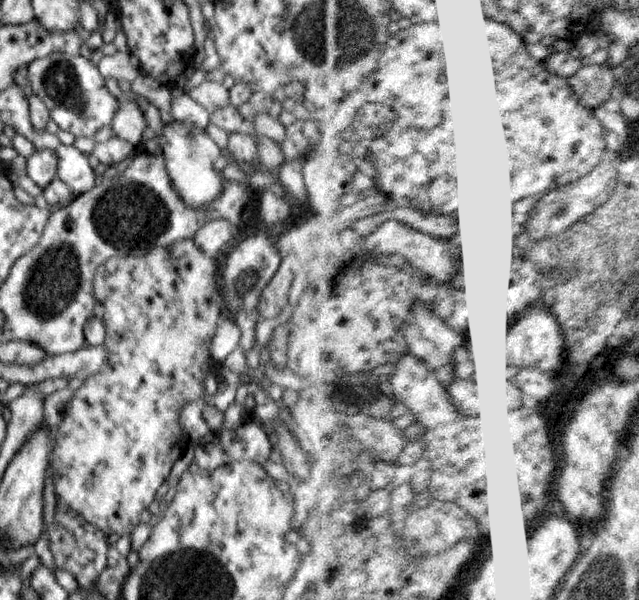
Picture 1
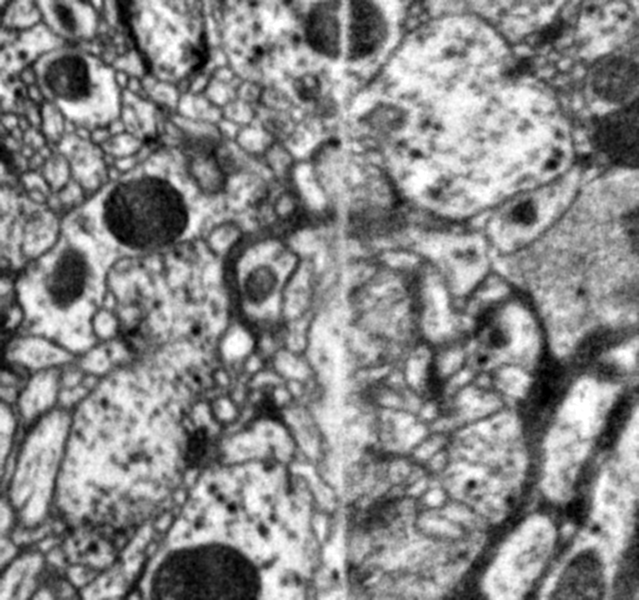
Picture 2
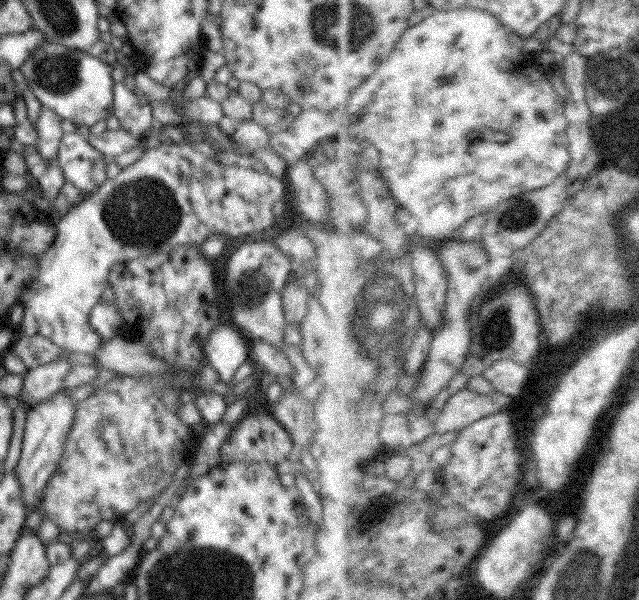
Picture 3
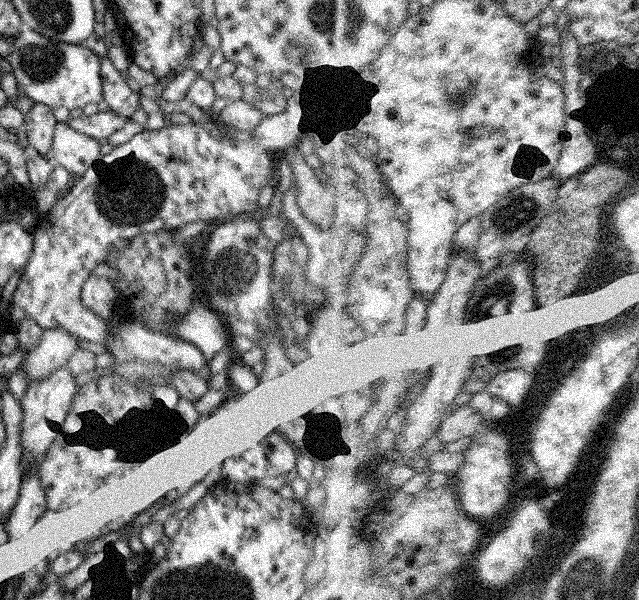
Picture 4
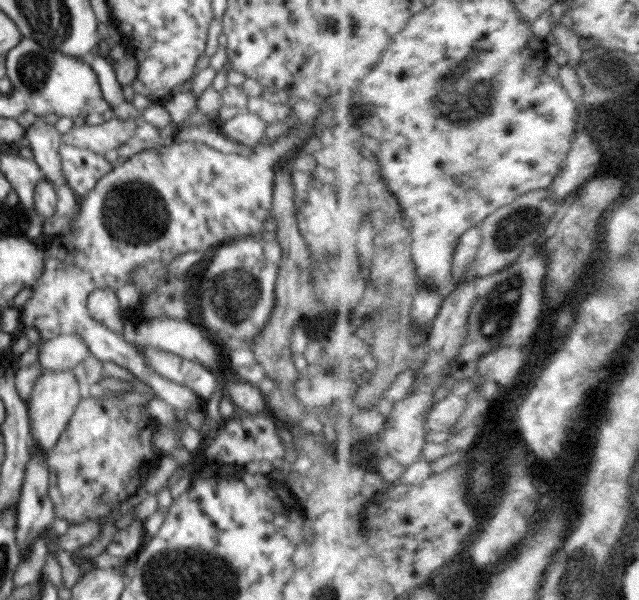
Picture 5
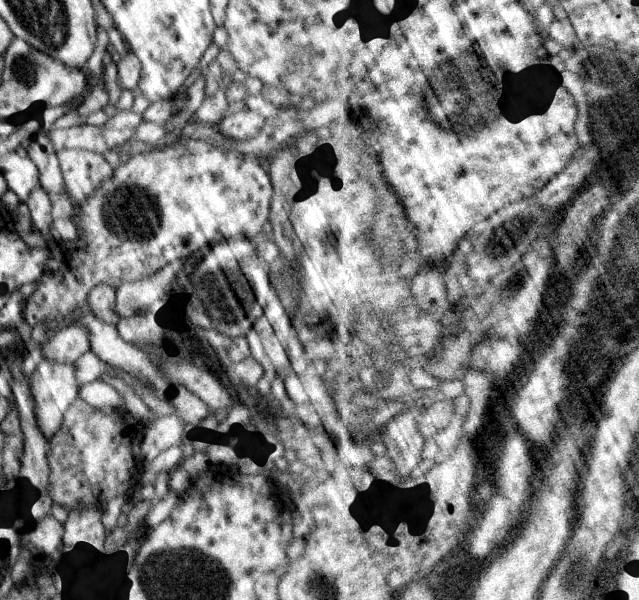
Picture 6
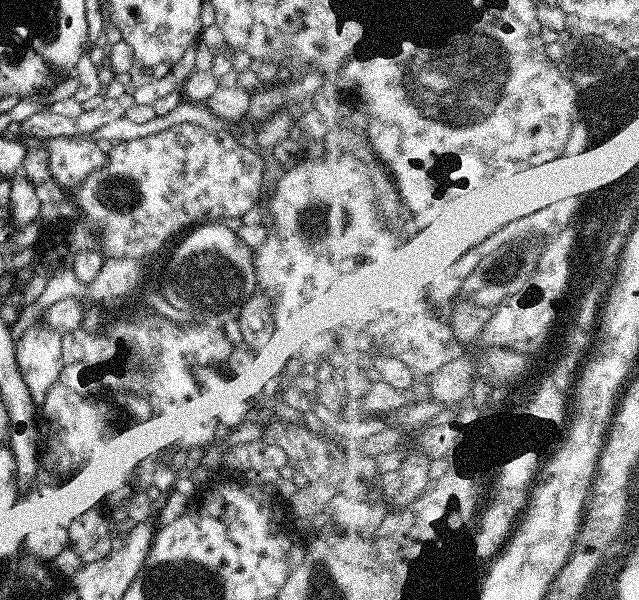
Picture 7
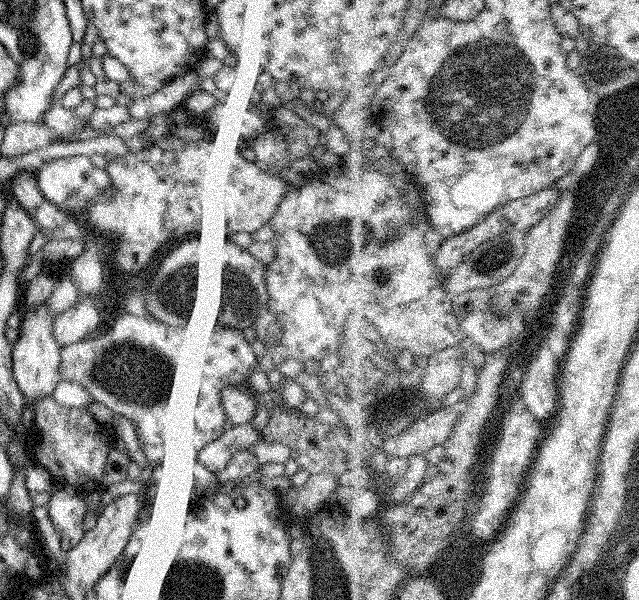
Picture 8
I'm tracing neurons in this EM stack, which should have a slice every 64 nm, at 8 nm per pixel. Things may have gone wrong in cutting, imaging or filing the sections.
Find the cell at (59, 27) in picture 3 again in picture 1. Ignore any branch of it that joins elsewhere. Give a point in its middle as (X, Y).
(55, 4)

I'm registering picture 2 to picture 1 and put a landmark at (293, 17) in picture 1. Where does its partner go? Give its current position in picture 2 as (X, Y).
(305, 16)

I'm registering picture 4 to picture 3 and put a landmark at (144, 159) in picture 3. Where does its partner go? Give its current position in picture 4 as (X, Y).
(136, 142)

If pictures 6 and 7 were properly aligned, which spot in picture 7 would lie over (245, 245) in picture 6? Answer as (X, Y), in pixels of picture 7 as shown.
(236, 230)

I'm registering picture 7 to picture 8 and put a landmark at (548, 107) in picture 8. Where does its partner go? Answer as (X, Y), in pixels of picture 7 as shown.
(531, 93)

